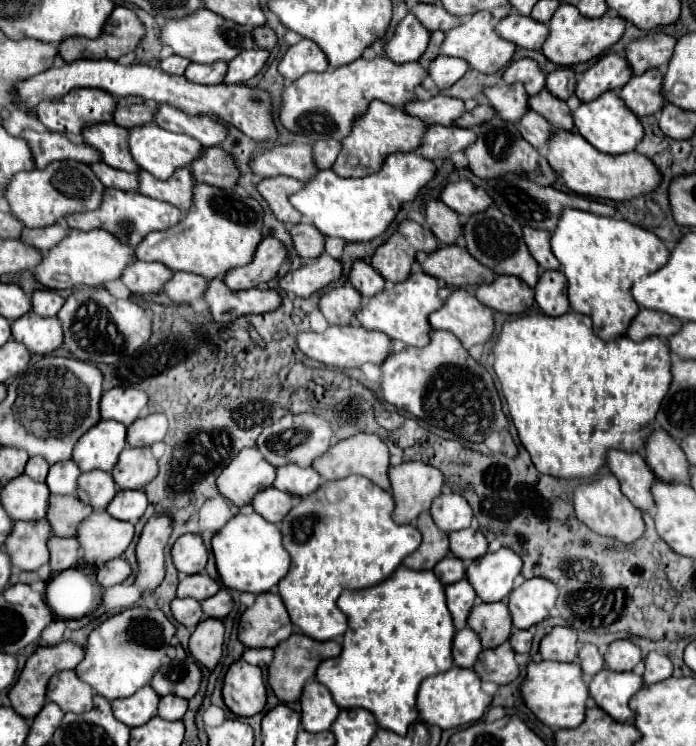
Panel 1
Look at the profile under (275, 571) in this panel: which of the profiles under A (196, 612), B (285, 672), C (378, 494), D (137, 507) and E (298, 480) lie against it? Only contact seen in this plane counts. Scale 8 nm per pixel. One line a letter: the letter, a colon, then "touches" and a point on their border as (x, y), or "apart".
A: apart
B: apart
C: touches (287, 552)
D: apart
E: apart

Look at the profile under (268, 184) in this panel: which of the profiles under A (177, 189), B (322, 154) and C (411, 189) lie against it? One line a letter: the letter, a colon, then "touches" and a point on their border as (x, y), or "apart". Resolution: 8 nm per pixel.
A: apart
B: apart
C: touches (291, 203)

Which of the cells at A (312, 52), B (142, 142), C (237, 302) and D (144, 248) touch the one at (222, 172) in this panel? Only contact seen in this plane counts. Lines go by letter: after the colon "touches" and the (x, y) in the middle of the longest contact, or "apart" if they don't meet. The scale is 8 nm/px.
A: apart
B: touches (195, 157)
C: apart
D: touches (213, 185)

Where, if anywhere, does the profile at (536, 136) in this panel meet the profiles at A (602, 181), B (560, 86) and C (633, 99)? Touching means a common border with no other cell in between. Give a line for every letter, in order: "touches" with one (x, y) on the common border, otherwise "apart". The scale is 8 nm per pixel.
A: touches (547, 140)
B: apart
C: apart

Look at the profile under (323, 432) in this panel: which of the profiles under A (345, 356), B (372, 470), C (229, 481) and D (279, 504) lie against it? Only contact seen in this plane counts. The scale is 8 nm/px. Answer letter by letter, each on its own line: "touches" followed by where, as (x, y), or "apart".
A: apart
B: touches (323, 453)
C: touches (265, 457)
D: apart

